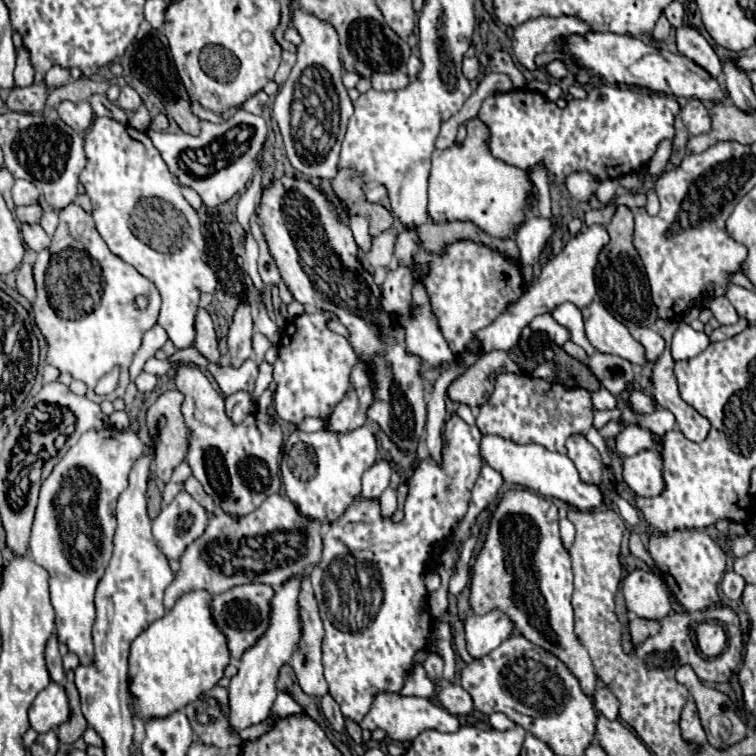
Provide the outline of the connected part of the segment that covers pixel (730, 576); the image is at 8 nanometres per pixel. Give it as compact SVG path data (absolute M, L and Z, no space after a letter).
M733 570L725 572L725 576L721 580L721 590L723 590L725 598L729 598L731 602L737 602L743 594L743 588L745 588L745 580L739 574L735 574Z

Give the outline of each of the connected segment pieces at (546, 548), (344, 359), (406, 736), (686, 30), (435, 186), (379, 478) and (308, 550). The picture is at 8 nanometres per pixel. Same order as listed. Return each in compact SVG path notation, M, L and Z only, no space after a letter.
M531 490L505 492L491 516L483 550L473 564L469 604L475 614L503 608L521 636L557 656L579 680L583 692L593 698L597 674L587 650L573 632L571 594L573 572L569 552L559 538L557 506Z
M321 312L301 314L289 322L279 342L279 354L273 364L273 378L277 382L275 408L277 414L293 424L305 416L327 416L349 388L349 374L357 364L357 354L345 336L331 332Z
M379 694L373 702L373 708L363 718L361 728L375 730L381 728L391 740L397 742L411 742L423 730L439 730L439 732L455 732L459 728L457 716L451 716L443 706L429 698L413 698L413 696L399 696L399 694Z
M693 26L677 28L677 48L679 48L679 54L683 54L689 60L693 60L695 64L703 66L713 78L719 76L719 72L721 72L719 56L715 54L711 44L703 38L703 34L697 28L693 28Z
M473 118L465 128L467 136L463 142L455 142L451 148L433 152L427 212L433 222L473 222L489 236L511 238L515 228L523 224L527 214L533 210L535 186L525 170L491 154L489 128L483 120Z
M387 458L377 460L365 474L363 474L363 496L365 498L379 498L381 492L389 486L389 476L393 468Z
M271 494L267 500L247 516L213 516L199 540L187 546L181 556L181 568L171 586L165 590L165 608L171 610L173 604L187 592L207 590L211 594L221 594L233 586L261 582L279 590L283 582L291 576L305 576L321 560L321 524L317 520L303 518L295 504L285 496Z

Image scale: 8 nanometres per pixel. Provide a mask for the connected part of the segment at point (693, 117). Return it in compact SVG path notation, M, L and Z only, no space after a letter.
M691 98L681 108L681 120L691 134L703 134L703 132L711 130L711 118L709 118L709 112L701 100Z

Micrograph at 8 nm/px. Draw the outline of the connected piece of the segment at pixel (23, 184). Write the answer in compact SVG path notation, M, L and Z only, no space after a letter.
M15 180L13 186L13 202L15 206L27 206L27 204L35 204L39 200L41 192L27 180Z

